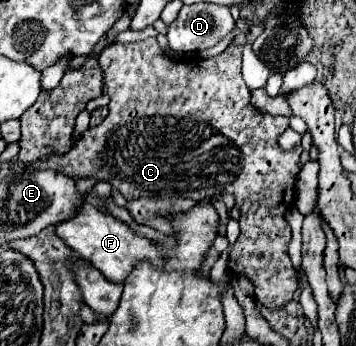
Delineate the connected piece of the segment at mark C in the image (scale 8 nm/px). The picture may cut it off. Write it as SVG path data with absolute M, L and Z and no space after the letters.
M155 38L135 44L109 44L99 54L105 84L104 93L111 98L109 114L99 126L89 126L73 148L65 154L51 152L37 164L23 164L23 170L55 170L73 180L89 178L105 180L111 188L119 190L127 200L135 198L193 198L201 200L215 192L231 194L239 206L241 234L229 248L231 276L245 276L255 286L255 300L267 308L283 308L293 300L297 280L293 276L287 246L291 242L291 228L285 220L287 206L295 198L297 162L303 148L285 152L279 148L277 138L289 126L287 116L269 116L259 112L249 102L249 88L241 76L241 46L231 46L215 58L201 60L169 60L163 56Z

